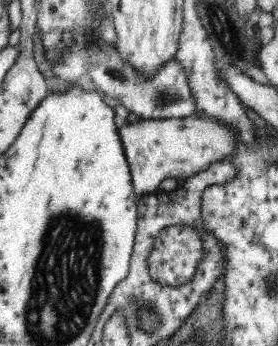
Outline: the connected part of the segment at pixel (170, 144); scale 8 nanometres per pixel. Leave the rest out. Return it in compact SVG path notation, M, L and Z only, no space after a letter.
M198 113L170 120L132 119L119 128L119 133L137 195L157 191L158 185L164 179L186 180L205 171L212 163L232 161L242 144L238 127L231 127L216 117Z

